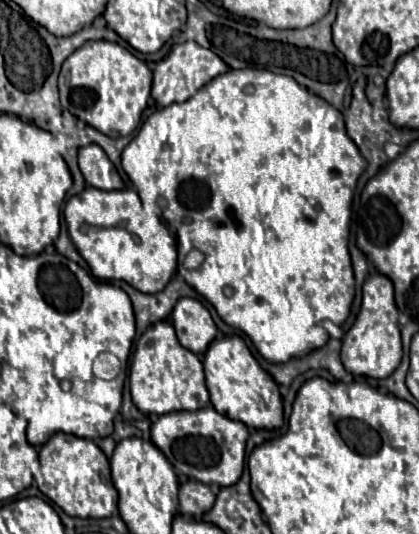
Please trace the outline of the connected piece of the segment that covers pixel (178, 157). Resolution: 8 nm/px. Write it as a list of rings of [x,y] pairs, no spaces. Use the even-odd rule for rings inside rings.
[[[253,68],[229,70],[217,76],[215,80],[211,80],[209,84],[205,84],[189,100],[153,112],[143,122],[137,136],[125,146],[121,158],[123,158],[123,170],[127,172],[129,180],[135,184],[141,200],[153,204],[159,210],[161,218],[177,238],[179,276],[183,276],[183,280],[191,288],[195,288],[207,302],[213,304],[213,308],[217,310],[217,314],[225,324],[245,332],[251,338],[257,352],[267,362],[289,362],[289,358],[297,358],[297,354],[309,354],[309,350],[317,350],[317,346],[325,346],[329,334],[317,326],[319,320],[329,318],[339,326],[347,320],[355,296],[355,278],[353,278],[351,258],[347,250],[351,200],[357,186],[357,178],[367,168],[367,162],[361,156],[355,142],[347,136],[343,116],[337,108],[329,106],[323,98],[317,98],[313,92],[299,86],[291,76],[273,74],[269,70],[253,70]],[[191,248],[197,248],[205,254],[205,260],[197,270],[183,268],[183,258]]]

